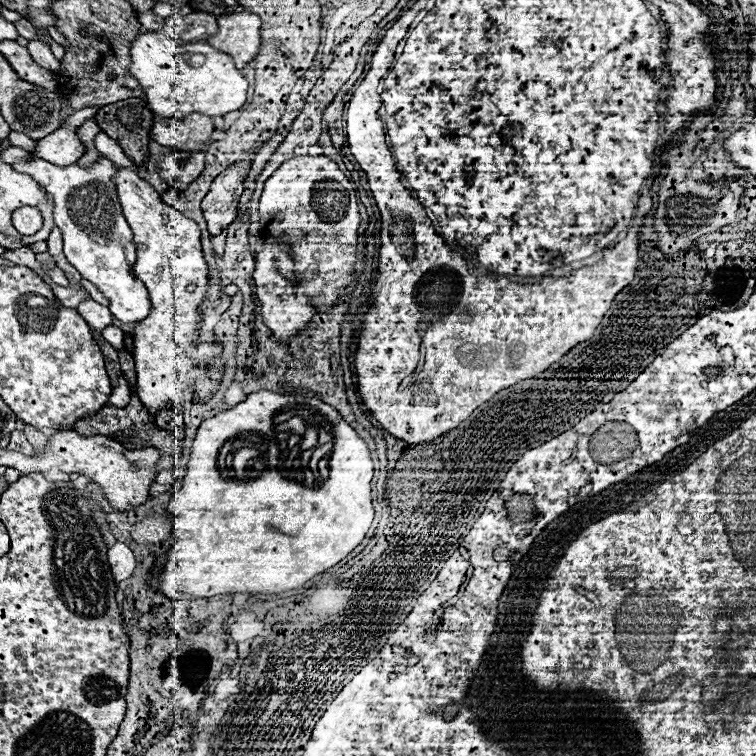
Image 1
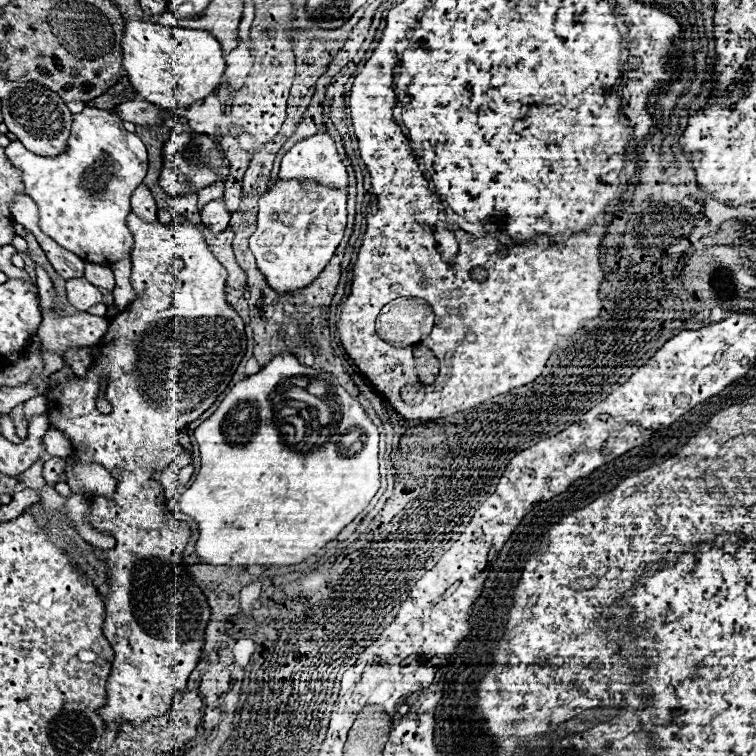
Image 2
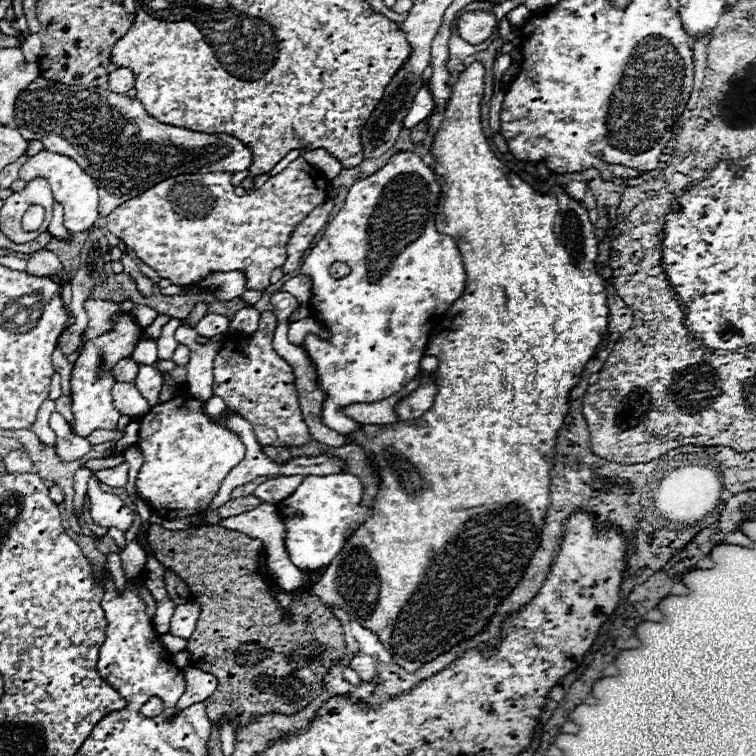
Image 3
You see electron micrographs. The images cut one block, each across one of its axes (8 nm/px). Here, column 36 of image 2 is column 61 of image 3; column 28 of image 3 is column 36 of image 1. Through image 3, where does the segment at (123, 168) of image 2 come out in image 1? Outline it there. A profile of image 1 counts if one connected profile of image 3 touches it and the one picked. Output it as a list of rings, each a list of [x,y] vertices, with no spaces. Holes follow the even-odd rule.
[[[100,156],[92,166],[86,166],[86,168],[78,166],[78,162],[74,162],[70,166],[56,166],[56,164],[44,162],[42,158],[36,158],[28,164],[14,164],[14,168],[18,172],[26,172],[26,174],[34,176],[34,180],[38,180],[38,184],[42,184],[46,188],[46,192],[54,196],[54,220],[64,236],[64,254],[66,254],[68,262],[86,280],[96,284],[102,290],[102,294],[110,300],[110,312],[122,322],[142,320],[150,312],[150,296],[148,296],[146,286],[132,272],[132,266],[136,262],[136,248],[132,244],[132,230],[130,230],[128,222],[124,220],[124,214],[122,214],[122,208],[118,202],[118,194],[116,194],[116,186],[112,182],[114,174],[118,172],[118,166],[112,160],[108,160],[106,156]]]

